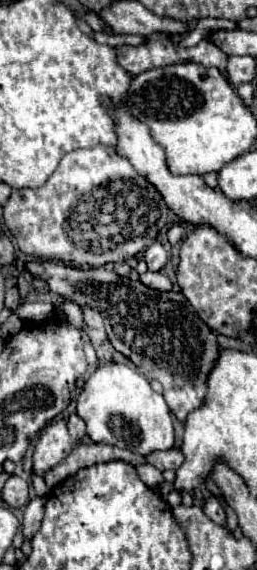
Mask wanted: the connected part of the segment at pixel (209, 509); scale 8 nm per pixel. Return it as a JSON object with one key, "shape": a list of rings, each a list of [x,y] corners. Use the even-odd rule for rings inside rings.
{"shape":[[[213,495],[207,497],[205,503],[203,503],[203,509],[205,509],[207,517],[211,521],[215,521],[217,525],[223,525],[225,523],[225,511],[223,511],[223,507],[221,507],[221,503],[219,503],[217,497],[213,497]]]}

